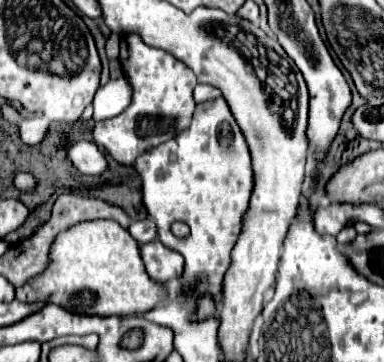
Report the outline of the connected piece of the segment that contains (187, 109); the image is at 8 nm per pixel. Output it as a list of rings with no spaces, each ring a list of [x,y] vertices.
[[[127,34],[121,38],[119,62],[123,74],[133,84],[133,104],[121,116],[97,122],[93,128],[95,144],[105,146],[111,158],[123,166],[133,166],[133,160],[153,146],[167,142],[185,130],[193,116],[193,88],[197,84],[195,74],[175,56],[165,50],[151,48],[143,44],[137,34]]]

